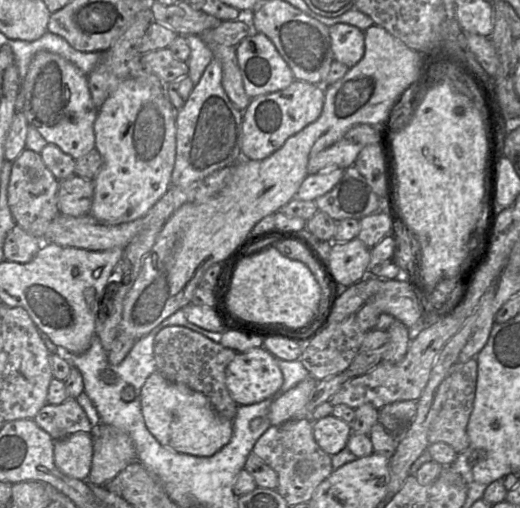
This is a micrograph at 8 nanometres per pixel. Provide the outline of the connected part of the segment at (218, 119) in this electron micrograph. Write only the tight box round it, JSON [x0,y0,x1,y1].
[171,58,242,187]

